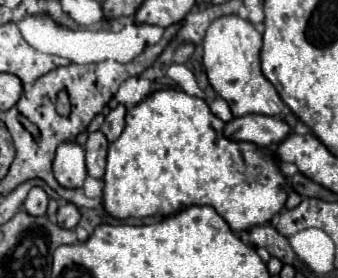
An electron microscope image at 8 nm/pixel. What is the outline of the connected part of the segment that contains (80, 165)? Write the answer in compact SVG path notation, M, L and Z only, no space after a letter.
M64 141L56 149L54 157L54 177L62 187L82 187L86 179L86 163L84 163L84 147L76 141Z

